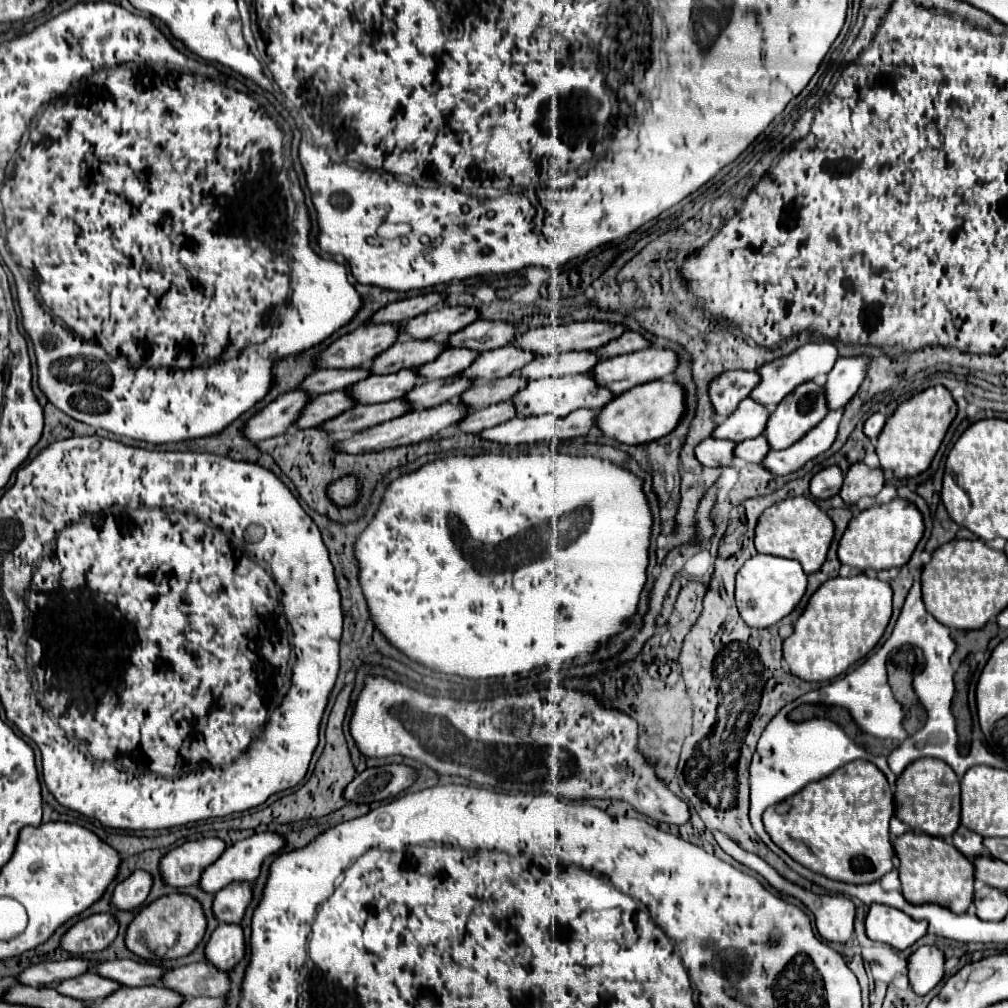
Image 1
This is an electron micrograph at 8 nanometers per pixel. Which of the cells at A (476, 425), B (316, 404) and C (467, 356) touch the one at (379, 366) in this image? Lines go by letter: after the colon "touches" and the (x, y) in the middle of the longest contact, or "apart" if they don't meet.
A: apart
B: apart
C: touches (431, 361)

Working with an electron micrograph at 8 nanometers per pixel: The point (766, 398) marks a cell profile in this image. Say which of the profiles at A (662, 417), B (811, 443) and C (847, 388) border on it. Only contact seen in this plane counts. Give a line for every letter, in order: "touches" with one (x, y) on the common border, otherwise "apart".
A: apart
B: apart
C: touches (833, 366)

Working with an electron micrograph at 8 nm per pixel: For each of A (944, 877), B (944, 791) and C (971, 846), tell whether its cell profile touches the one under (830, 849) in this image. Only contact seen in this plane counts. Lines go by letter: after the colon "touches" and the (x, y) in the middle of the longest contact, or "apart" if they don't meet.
A: touches (892, 847)
B: touches (893, 802)
C: apart

